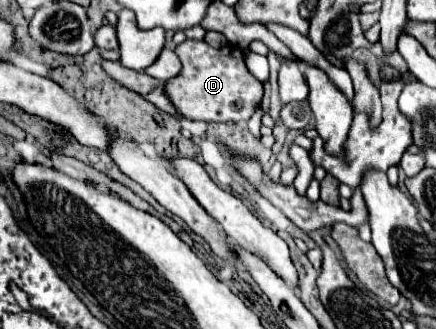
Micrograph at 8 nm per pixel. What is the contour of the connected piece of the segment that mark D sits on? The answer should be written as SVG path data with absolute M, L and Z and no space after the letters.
M186 40L178 44L176 54L182 60L182 72L174 80L166 82L166 94L170 96L170 100L174 100L174 106L184 118L202 122L246 122L252 116L258 102L262 100L262 84L248 72L244 64L244 52L240 48L236 48L234 44L212 48L204 40Z

